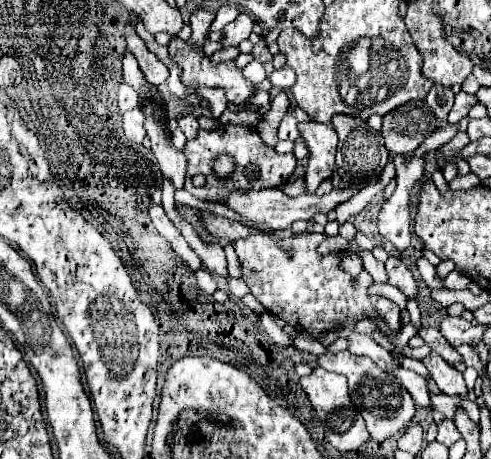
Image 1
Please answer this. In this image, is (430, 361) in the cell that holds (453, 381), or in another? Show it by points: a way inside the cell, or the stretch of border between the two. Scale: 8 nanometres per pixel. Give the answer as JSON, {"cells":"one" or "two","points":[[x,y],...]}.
{"cells":"one","points":[[439,375]]}

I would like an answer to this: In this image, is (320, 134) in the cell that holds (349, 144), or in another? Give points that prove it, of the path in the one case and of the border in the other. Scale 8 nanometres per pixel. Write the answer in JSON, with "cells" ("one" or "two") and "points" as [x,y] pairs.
{"cells":"two","points":[[330,124],[336,130],[339,141],[337,146],[337,155],[335,158],[335,164],[337,167],[337,169],[335,170],[336,173]]}

